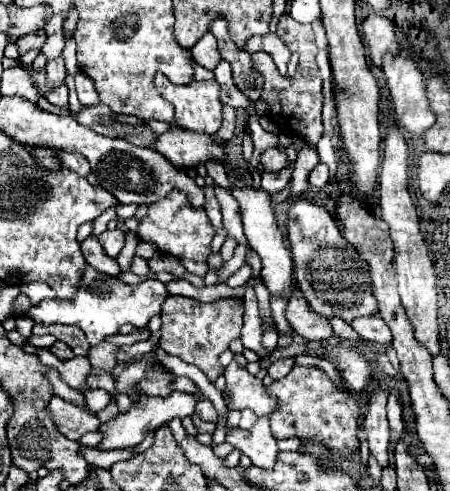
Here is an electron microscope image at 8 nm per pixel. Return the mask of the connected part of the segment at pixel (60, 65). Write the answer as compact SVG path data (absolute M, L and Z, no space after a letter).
M57 57L57 59L53 59L53 61L47 61L45 75L49 77L49 85L61 85L61 83L65 83L67 71L65 71L63 57Z

